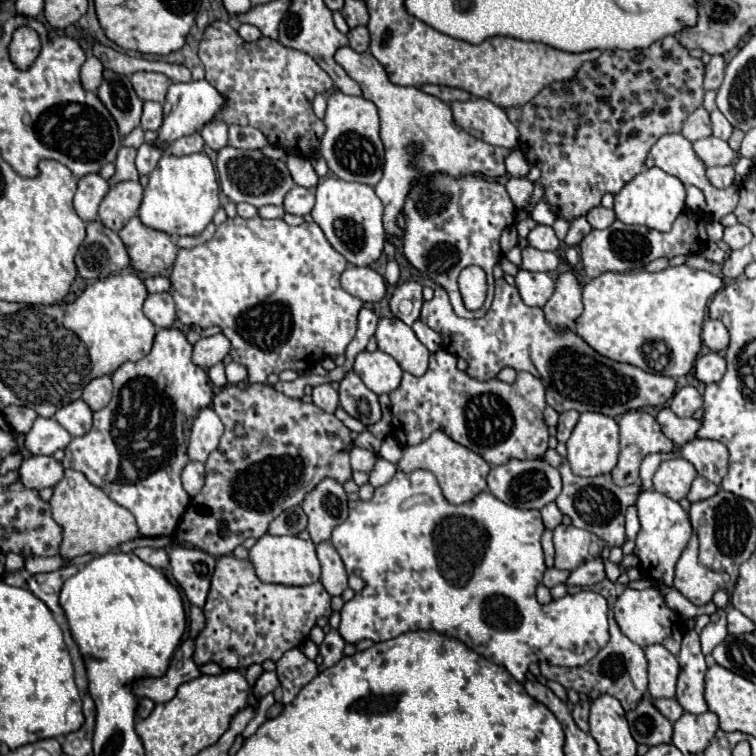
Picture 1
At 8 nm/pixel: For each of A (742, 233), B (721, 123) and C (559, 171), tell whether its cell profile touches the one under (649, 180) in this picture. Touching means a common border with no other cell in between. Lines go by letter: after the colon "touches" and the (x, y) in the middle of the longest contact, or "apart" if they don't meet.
A: apart
B: apart
C: touches (629, 180)

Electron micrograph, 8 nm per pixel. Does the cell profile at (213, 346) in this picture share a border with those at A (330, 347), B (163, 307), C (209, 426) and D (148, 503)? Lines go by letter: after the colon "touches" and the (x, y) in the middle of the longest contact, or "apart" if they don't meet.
A: touches (229, 341)
B: apart
C: apart
D: touches (194, 362)

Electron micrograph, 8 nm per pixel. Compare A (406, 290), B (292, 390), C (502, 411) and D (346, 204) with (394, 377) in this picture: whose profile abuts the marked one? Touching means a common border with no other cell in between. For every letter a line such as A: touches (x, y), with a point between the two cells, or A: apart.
A: apart
B: apart
C: touches (399, 384)
D: apart

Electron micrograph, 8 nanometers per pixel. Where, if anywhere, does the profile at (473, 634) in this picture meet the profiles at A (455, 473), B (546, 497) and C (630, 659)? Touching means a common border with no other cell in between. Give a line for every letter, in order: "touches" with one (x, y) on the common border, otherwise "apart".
A: touches (440, 486)
B: touches (510, 504)
C: touches (608, 632)

